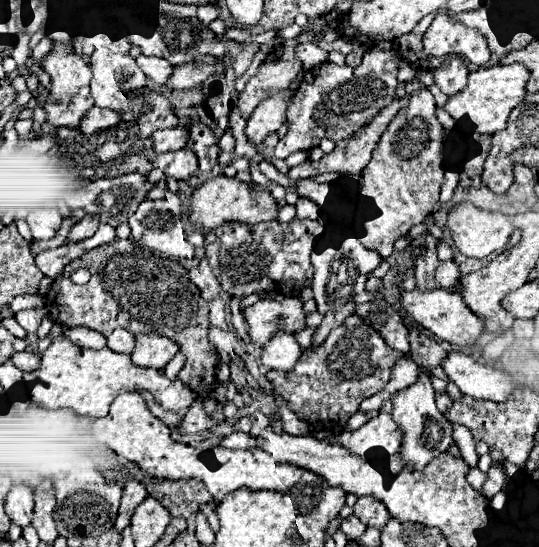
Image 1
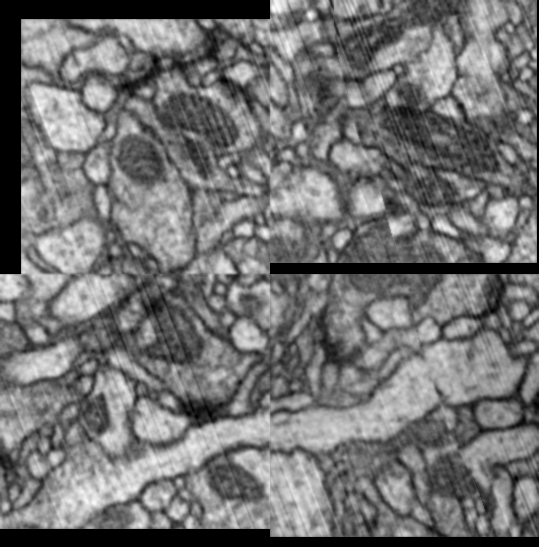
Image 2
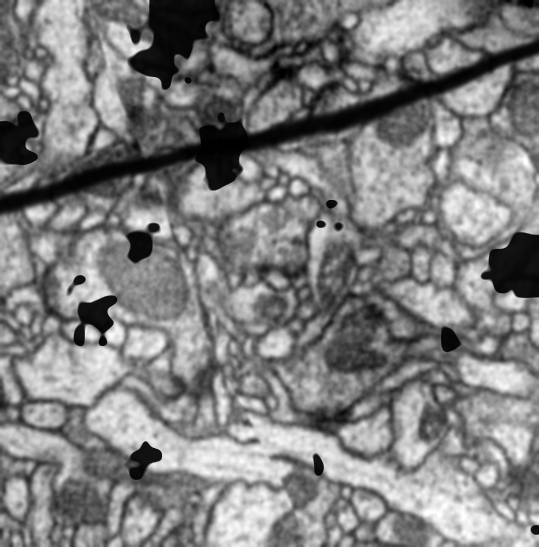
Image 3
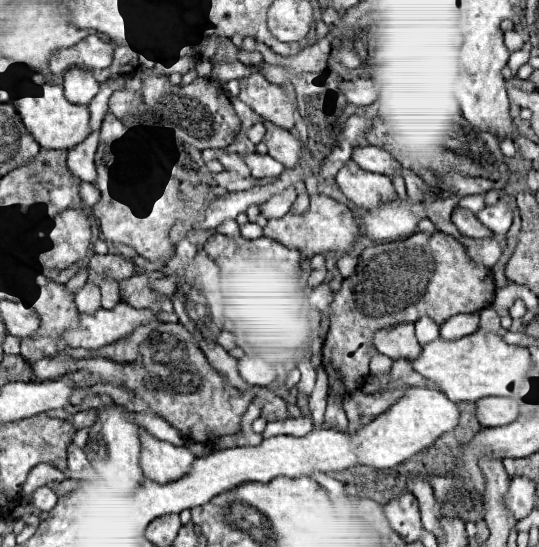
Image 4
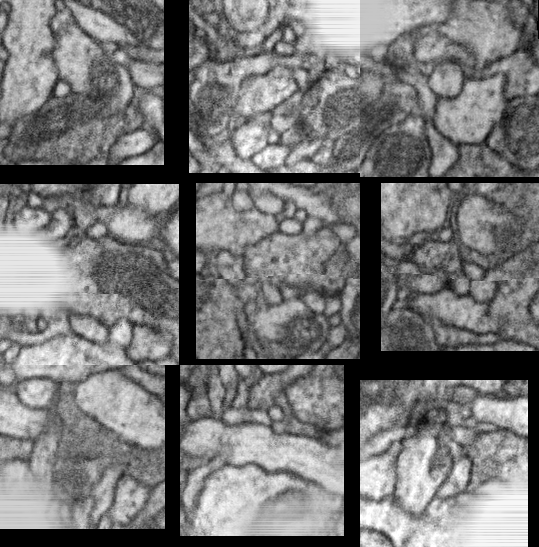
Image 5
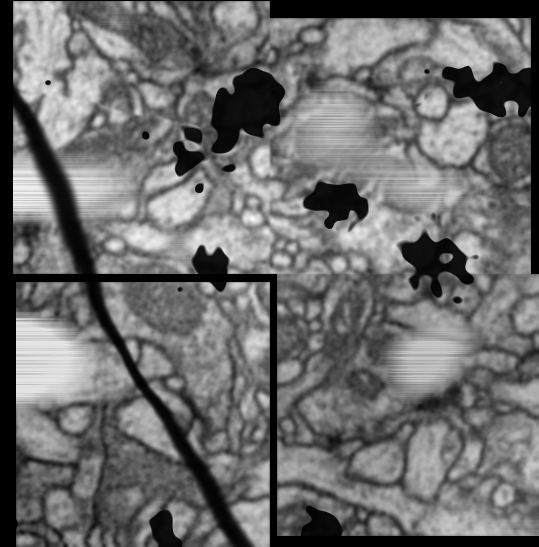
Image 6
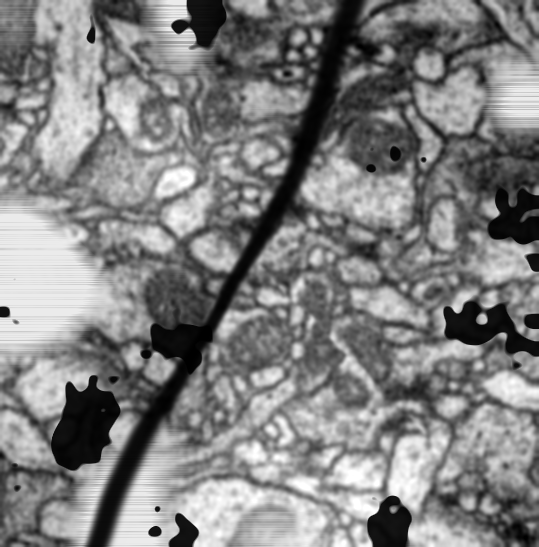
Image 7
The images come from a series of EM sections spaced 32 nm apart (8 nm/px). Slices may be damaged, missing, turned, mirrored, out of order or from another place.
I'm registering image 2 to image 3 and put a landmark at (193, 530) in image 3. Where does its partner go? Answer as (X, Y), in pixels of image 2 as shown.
(345, 497)

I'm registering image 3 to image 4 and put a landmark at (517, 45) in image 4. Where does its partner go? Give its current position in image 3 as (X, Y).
(31, 74)

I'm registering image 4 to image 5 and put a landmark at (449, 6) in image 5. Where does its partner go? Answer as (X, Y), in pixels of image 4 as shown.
(77, 12)

